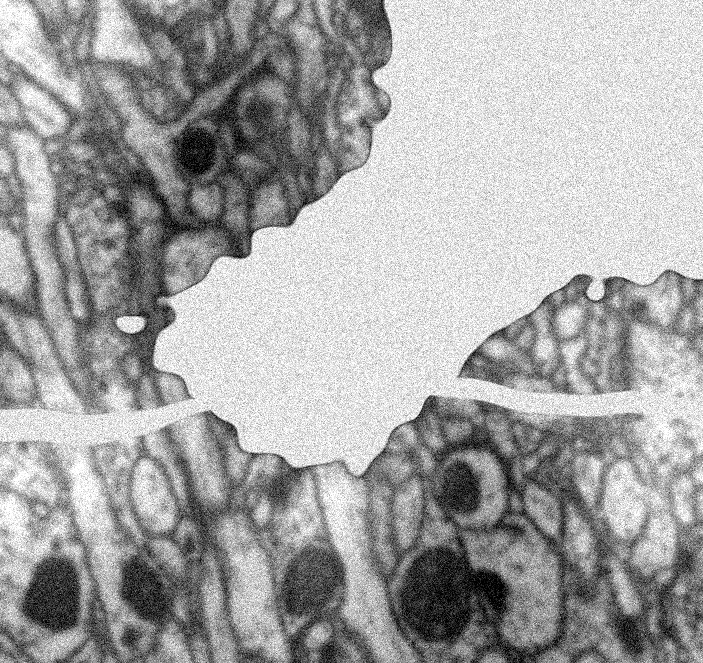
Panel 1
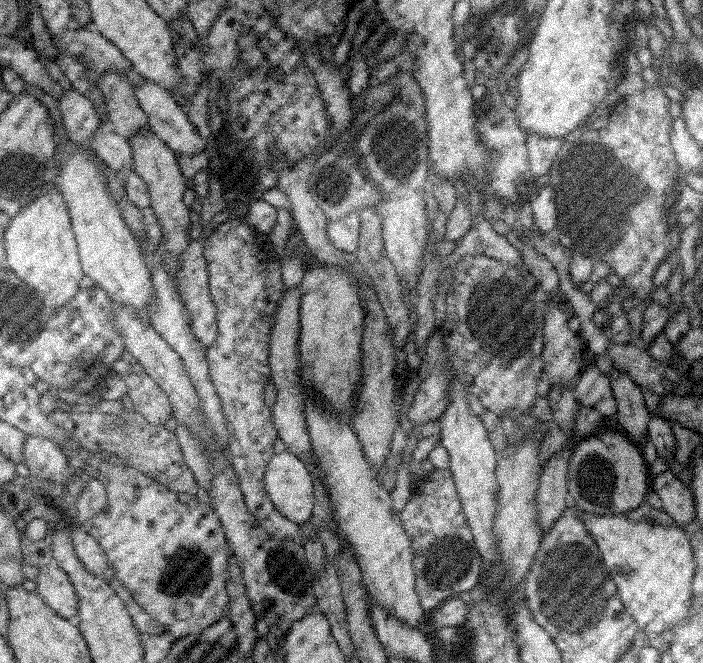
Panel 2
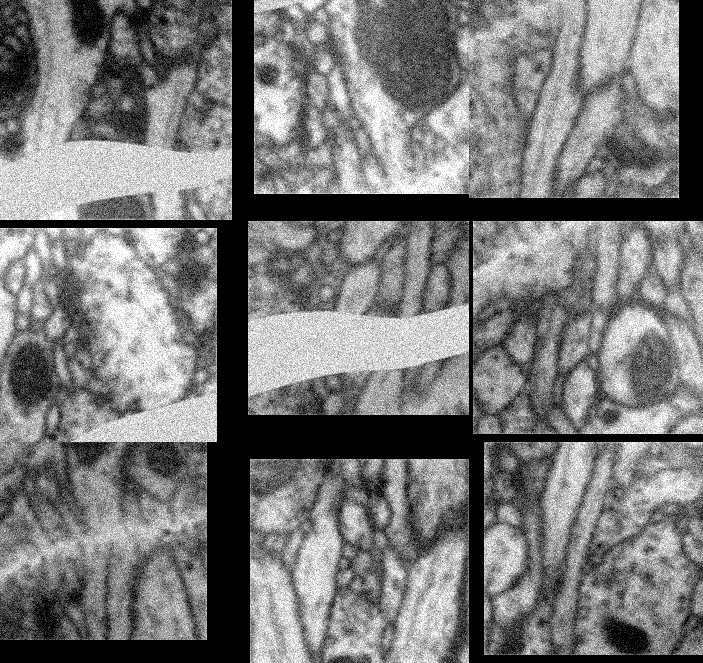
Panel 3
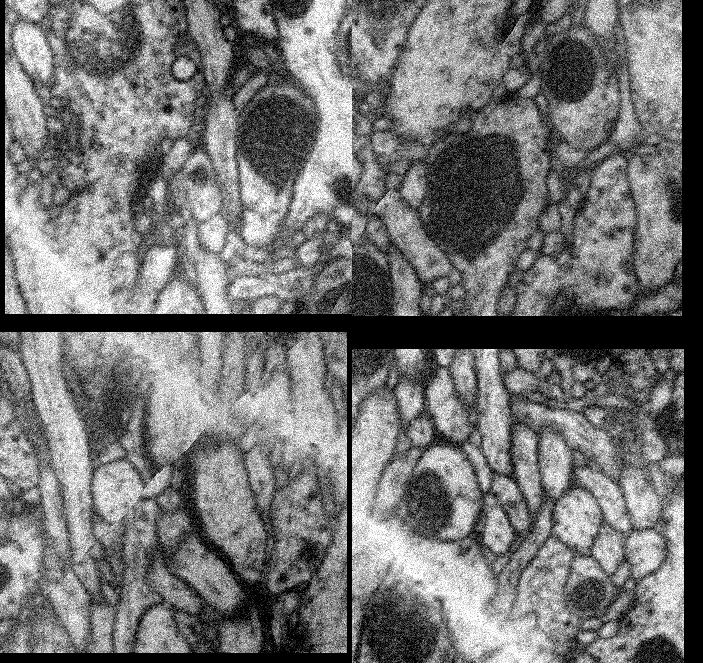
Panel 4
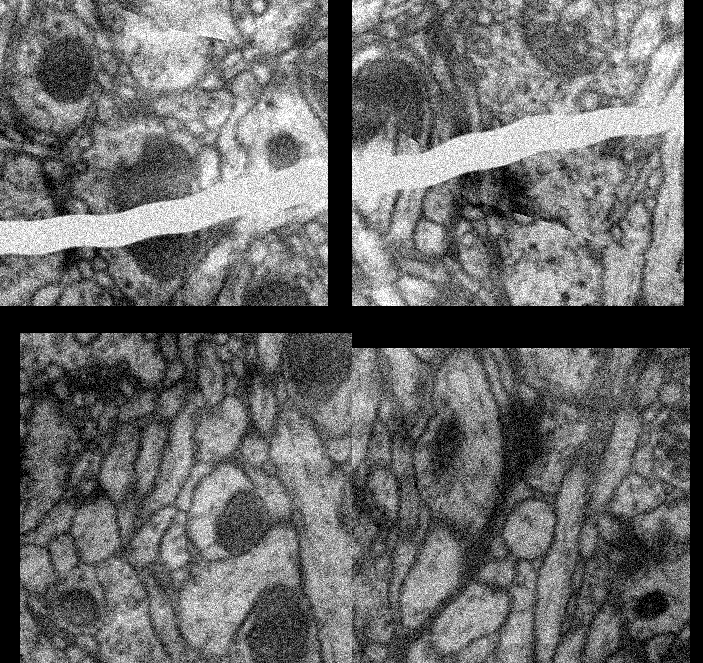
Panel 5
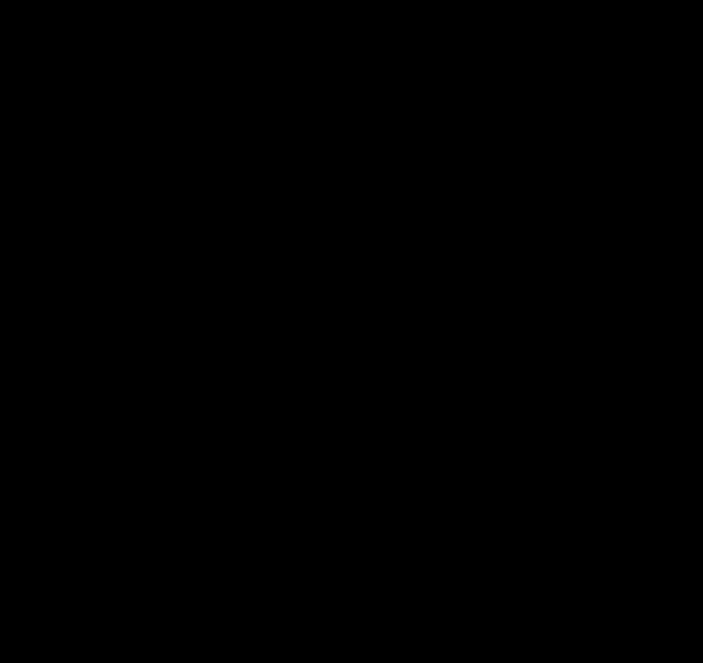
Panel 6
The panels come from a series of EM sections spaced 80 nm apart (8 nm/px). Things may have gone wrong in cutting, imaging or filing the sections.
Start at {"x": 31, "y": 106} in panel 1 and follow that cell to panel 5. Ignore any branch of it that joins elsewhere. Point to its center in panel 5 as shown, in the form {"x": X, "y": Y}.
{"x": 646, "y": 34}

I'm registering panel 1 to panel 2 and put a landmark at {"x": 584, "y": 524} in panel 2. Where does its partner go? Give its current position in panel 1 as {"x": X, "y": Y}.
{"x": 449, "y": 530}

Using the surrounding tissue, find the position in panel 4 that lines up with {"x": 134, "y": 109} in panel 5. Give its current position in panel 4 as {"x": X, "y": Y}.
{"x": 499, "y": 112}

